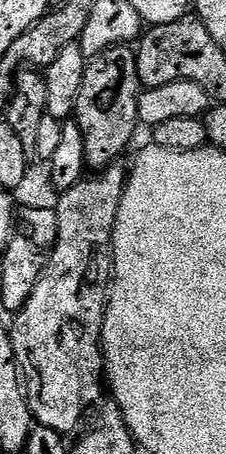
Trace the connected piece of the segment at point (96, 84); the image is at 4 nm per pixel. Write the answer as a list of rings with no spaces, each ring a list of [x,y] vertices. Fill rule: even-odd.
[[[115,45],[113,49],[106,49],[93,58],[86,66],[83,86],[80,87],[76,100],[78,114],[76,120],[80,131],[84,135],[84,151],[86,163],[91,170],[101,171],[119,160],[118,156],[130,145],[134,132],[140,129],[138,119],[138,95],[140,92],[140,61],[135,50],[125,45]]]

